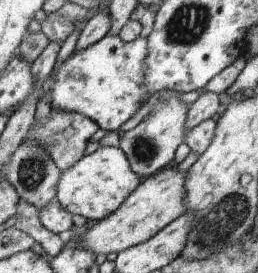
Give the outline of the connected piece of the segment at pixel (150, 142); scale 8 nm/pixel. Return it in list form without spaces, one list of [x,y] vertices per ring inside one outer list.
[[[166,90],[138,125],[120,136],[120,150],[127,156],[130,168],[138,174],[141,180],[174,164],[174,152],[187,135],[186,117],[188,111],[188,104],[180,100],[178,92]]]

